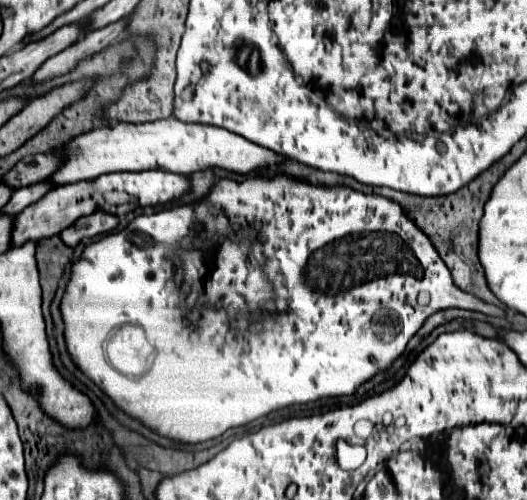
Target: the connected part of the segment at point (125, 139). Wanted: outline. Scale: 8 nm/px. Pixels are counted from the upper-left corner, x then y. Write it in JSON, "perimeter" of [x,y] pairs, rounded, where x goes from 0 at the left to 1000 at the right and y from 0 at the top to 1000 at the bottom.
{"perimeter":[[[332,234],[306,238],[290,246],[214,246],[188,250],[173,258],[173,266],[154,266],[127,282],[127,298],[135,298],[135,314],[127,314],[127,330],[108,338],[89,362],[108,374],[142,362],[176,362],[188,350],[211,342],[283,342],[306,338],[324,346],[366,346],[393,334],[423,334],[450,346],[472,346],[491,330],[529,326],[537,314],[499,298],[476,282],[465,282],[457,270],[435,266],[419,254],[400,250],[366,250],[347,246]]]}

